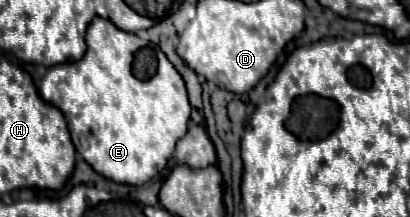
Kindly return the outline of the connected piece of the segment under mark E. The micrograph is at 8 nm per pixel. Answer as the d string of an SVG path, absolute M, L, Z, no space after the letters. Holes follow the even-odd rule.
M96 16L86 30L86 44L84 58L52 66L38 92L64 114L78 154L98 174L118 184L146 184L166 166L176 142L186 134L190 102L184 80L160 48L118 30L110 20ZM134 54L142 56L138 60L144 64L136 64Z

